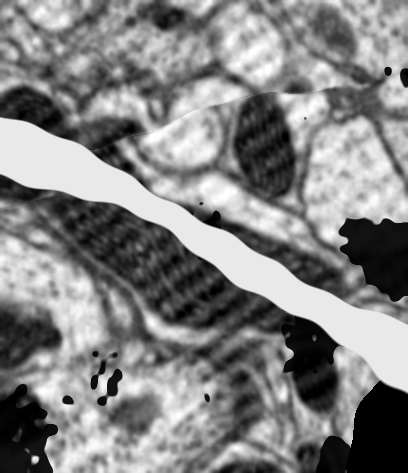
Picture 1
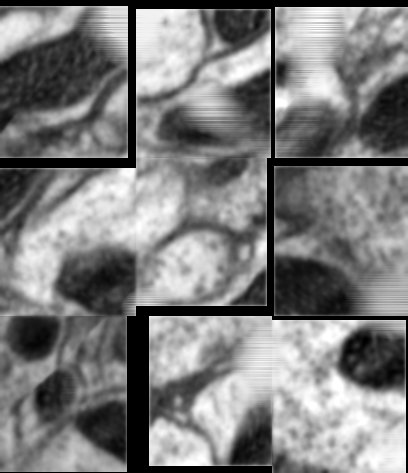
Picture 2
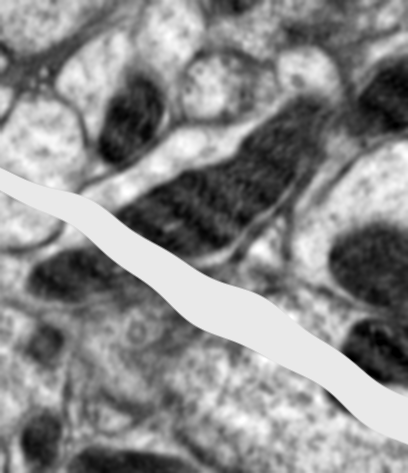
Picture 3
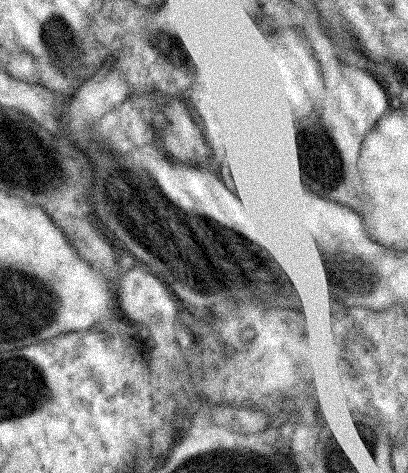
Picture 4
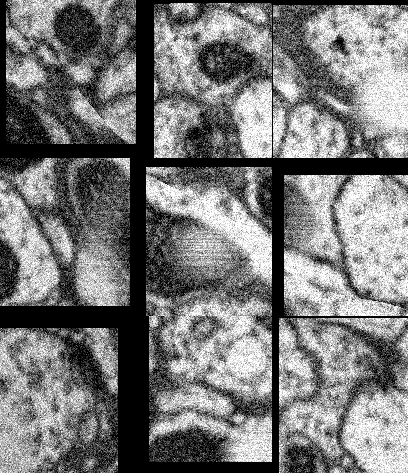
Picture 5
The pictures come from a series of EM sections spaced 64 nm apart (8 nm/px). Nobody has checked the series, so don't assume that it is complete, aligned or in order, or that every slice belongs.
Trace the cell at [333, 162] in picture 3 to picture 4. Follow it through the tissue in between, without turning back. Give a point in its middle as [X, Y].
[83, 239]

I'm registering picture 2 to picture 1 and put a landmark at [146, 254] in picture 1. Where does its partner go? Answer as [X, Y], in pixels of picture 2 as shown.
[93, 42]

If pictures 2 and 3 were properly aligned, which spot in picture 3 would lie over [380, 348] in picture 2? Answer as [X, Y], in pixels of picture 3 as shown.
[379, 342]

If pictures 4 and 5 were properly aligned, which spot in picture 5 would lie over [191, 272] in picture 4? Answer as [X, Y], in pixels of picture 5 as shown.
[155, 274]

